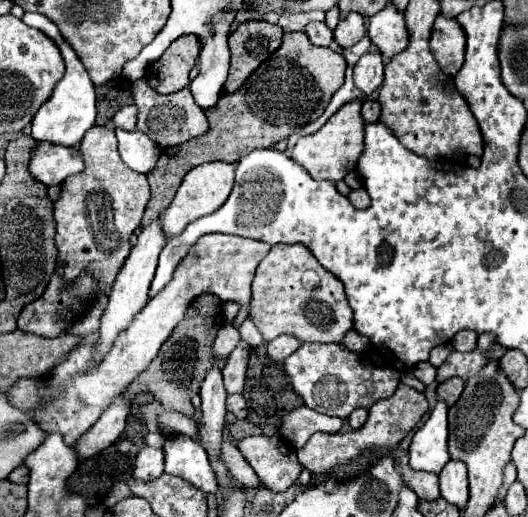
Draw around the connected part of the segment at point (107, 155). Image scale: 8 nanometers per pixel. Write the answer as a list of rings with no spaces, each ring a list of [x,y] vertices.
[[[93,126],[83,136],[79,146],[79,154],[83,158],[85,170],[79,174],[69,176],[61,186],[61,196],[55,202],[55,222],[57,222],[57,248],[59,248],[59,262],[65,264],[63,278],[65,282],[75,280],[81,270],[91,270],[99,284],[101,294],[95,306],[87,312],[87,316],[77,322],[69,332],[77,336],[95,334],[99,328],[99,316],[107,304],[105,288],[113,284],[115,272],[123,266],[123,260],[129,256],[129,236],[139,226],[143,210],[149,202],[149,184],[145,174],[131,170],[117,152],[117,138],[113,126]]]

